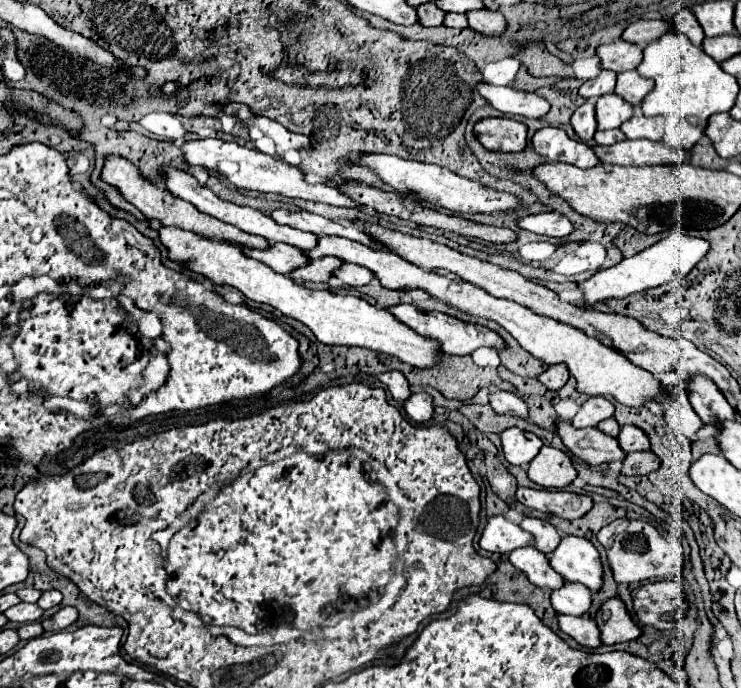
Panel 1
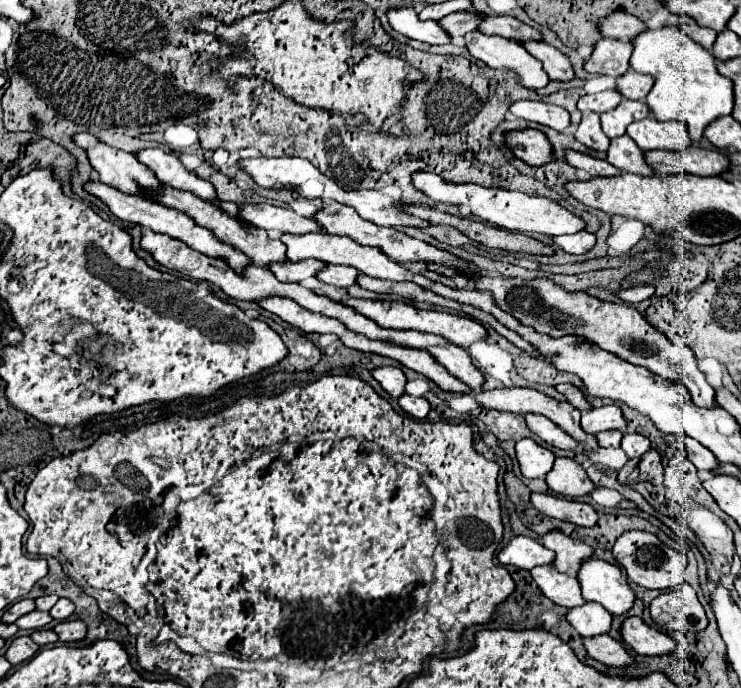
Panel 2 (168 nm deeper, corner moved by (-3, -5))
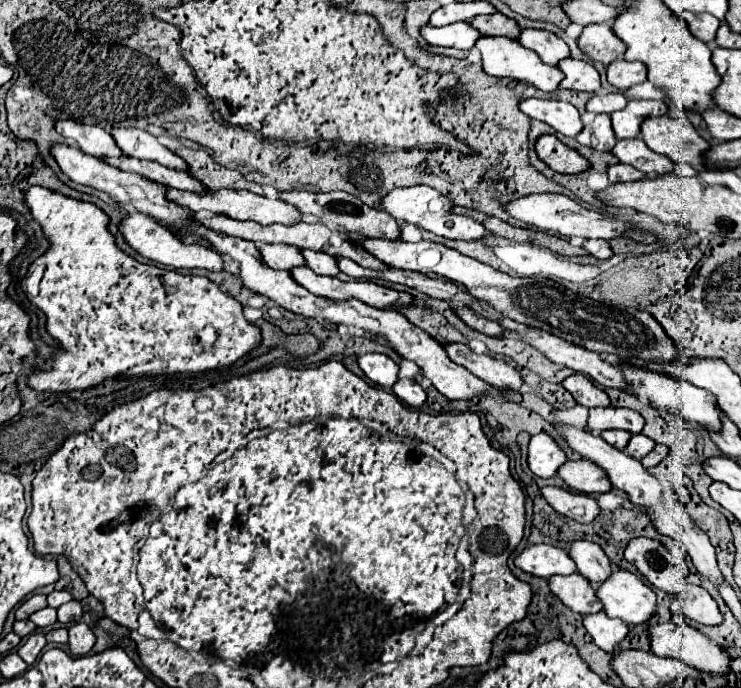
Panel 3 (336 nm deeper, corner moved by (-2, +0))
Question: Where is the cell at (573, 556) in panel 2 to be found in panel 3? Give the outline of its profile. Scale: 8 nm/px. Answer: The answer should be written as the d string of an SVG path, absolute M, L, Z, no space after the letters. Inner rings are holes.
M576 541L570 545L568 553L574 559L578 573L584 575L594 585L604 583L612 575L612 563L602 551L602 547L598 547L596 543Z

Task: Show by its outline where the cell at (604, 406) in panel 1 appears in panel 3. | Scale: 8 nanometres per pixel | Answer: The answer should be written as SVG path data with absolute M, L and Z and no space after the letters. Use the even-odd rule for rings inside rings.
M596 407L596 409L590 409L588 427L590 427L590 431L622 429L622 431L630 431L630 433L638 435L638 433L642 433L644 419L642 419L640 413L636 413L632 409L622 409L622 407Z

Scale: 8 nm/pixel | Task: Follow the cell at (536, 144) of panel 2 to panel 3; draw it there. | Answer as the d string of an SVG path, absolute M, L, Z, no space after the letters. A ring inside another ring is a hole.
M542 135L536 141L536 153L552 171L562 175L578 175L590 169L588 159L584 159L578 151L566 147L554 135Z

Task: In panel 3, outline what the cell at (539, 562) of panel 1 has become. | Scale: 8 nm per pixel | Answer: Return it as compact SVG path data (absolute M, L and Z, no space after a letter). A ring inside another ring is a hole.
M580 573L568 575L568 577L562 577L562 575L550 577L550 589L566 607L570 607L580 615L602 611L602 603L596 597L596 589Z

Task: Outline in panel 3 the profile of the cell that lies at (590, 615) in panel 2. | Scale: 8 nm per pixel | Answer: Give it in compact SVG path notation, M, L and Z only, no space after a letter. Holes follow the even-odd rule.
M602 611L594 613L594 615L586 615L584 627L592 635L594 643L608 653L616 651L618 645L626 639L626 635L630 631L630 627L626 623L622 623L622 619L610 619Z

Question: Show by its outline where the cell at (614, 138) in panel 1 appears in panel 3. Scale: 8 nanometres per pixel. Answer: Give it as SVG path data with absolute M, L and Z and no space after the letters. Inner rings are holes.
M642 139L618 141L614 145L612 153L622 163L628 163L628 165L632 165L632 167L640 169L642 173L648 173L648 175L664 175L664 173L674 169L672 159L668 159L666 155L654 153L652 149L648 149L648 145Z

